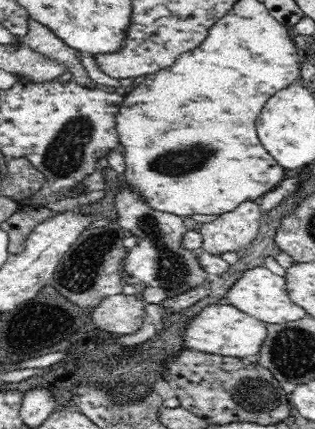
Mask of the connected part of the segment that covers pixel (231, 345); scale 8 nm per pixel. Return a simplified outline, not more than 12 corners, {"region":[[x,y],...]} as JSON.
{"region":[[209,304],[182,332],[184,346],[231,357],[260,352],[266,324]]}

